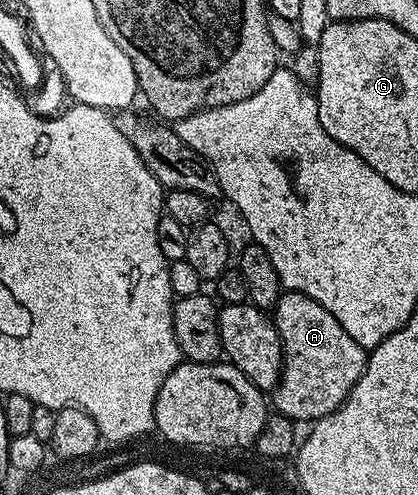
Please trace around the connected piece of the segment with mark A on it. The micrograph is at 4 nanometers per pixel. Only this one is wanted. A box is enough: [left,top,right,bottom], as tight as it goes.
[274,292,368,423]

